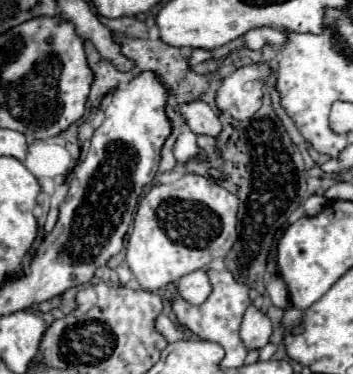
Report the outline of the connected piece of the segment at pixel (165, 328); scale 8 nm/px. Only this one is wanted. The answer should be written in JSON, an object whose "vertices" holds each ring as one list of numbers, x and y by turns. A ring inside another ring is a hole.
{"vertices":[[161,314,161,316,157,318,157,330,159,330,169,342,177,342,177,340,183,340,183,338,185,338,185,330,183,330,175,320,171,320,171,318,165,316,165,314]]}

